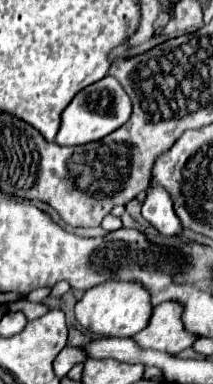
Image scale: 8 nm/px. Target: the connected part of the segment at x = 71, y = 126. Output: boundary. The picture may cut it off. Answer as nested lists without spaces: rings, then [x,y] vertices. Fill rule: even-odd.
[[[104,77],[98,83],[92,83],[90,87],[76,93],[74,101],[70,101],[70,105],[64,109],[56,143],[70,147],[70,145],[84,145],[98,141],[110,135],[112,131],[120,129],[130,119],[130,113],[132,113],[132,101],[124,93],[120,83],[114,77]]]

